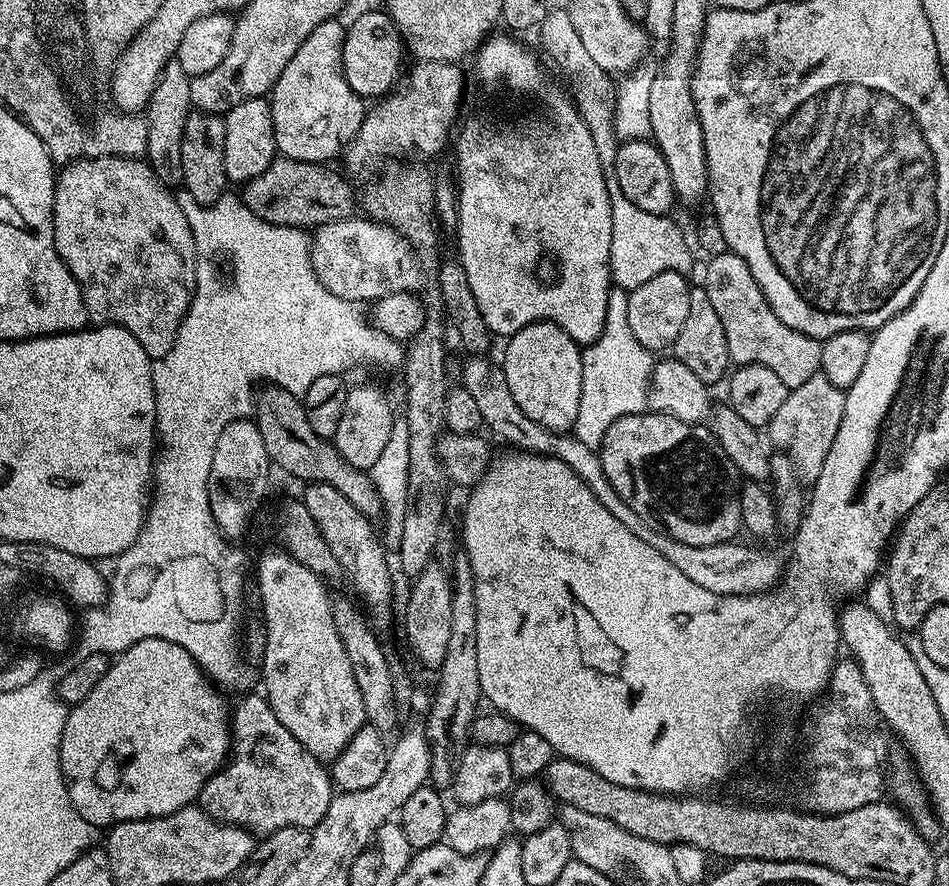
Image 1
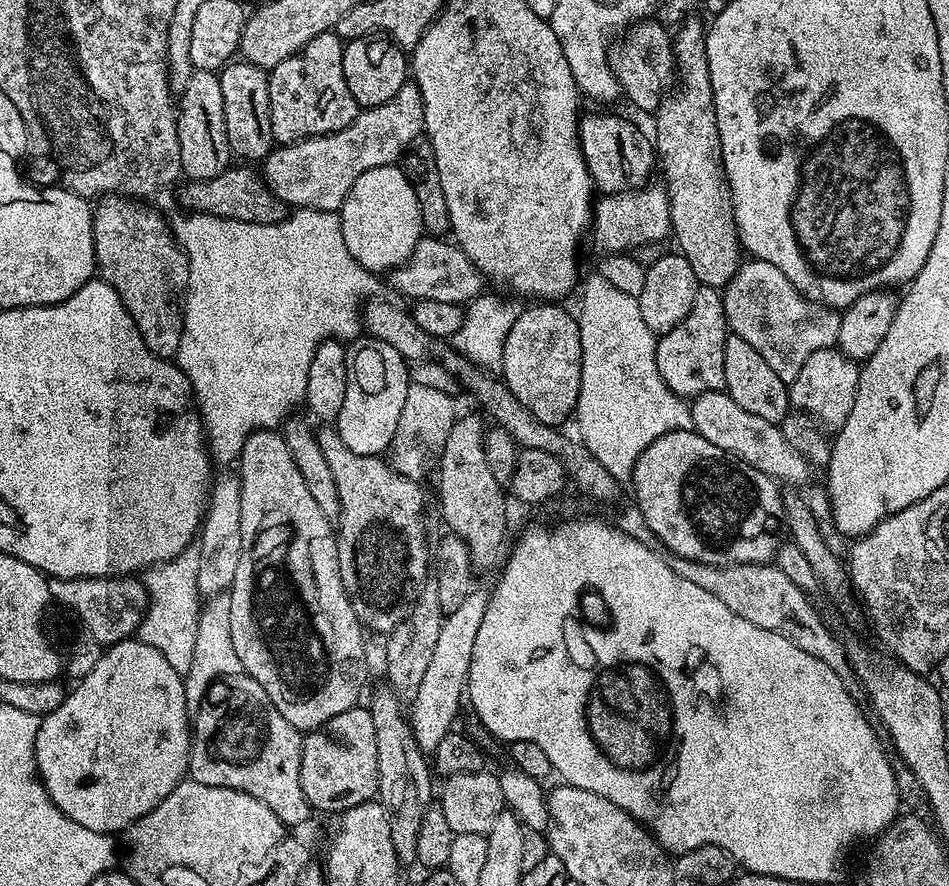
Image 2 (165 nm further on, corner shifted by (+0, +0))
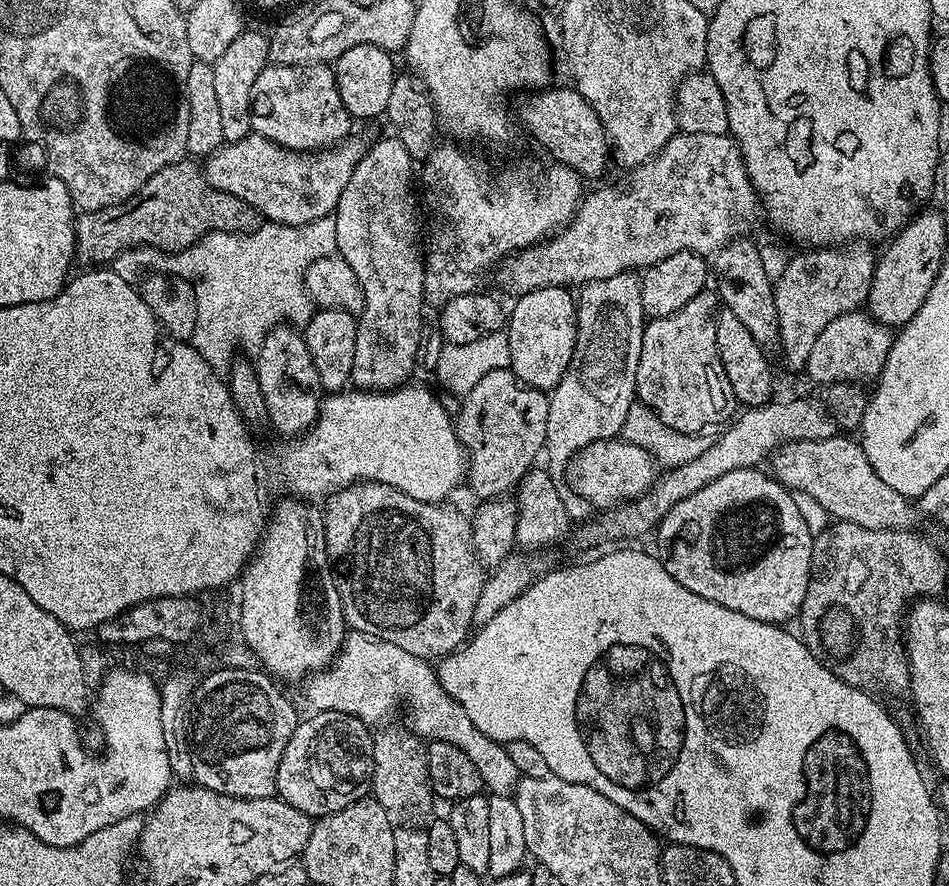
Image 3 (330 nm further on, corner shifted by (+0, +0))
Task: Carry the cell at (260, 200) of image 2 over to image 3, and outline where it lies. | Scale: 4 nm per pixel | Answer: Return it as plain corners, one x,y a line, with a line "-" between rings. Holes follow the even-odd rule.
185,158
178,161
177,164
171,164
162,170
158,170
158,174
154,174
154,178
150,178
150,182
146,182
146,186
142,186
142,190
135,192
130,199
124,200
122,203
115,204
114,206
106,206
102,210
80,212
76,217
76,255
81,261
84,259
85,262
88,263
85,265
100,266
108,262
104,260
112,260
119,252
124,254
133,248
147,246
149,249
159,250
161,252
180,252
183,248
188,248
191,244
195,244
196,241
208,235
209,232
239,232
243,234
245,232
254,231
255,228
260,227
261,223
262,217
259,212
255,212
246,202
242,202
242,198
234,198
234,194
226,194
222,190
210,186
208,180
204,177
201,165
193,162
191,159

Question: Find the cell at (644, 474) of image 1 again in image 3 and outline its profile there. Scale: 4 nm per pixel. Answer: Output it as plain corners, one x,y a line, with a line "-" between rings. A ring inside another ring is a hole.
759,467
730,470
728,474
722,474
714,482
702,486
702,490
690,494
688,498
682,498
661,518
658,527
655,529
654,537
656,536
657,542
660,543
658,559
664,563
670,578
674,578
674,582
682,582
682,586
686,586
686,590
692,590
694,594
698,594
710,602
718,602
718,606
726,606
726,610
746,614
746,618
754,618
763,624
784,626
789,623
787,620
795,621
799,617
800,607
806,598
806,590
812,577
812,541
814,537
810,530
806,528
805,519
798,514
798,508
795,506
792,496
793,493
785,488
779,480
769,475
767,471
764,471
765,473
760,471
764,470

